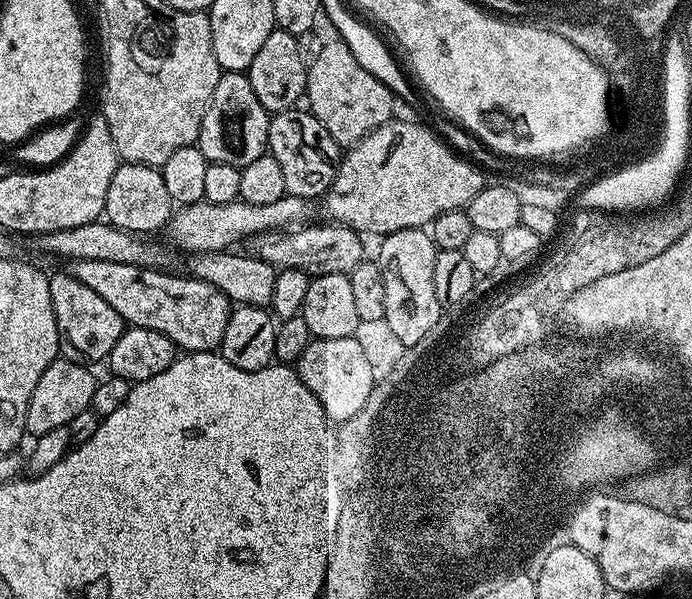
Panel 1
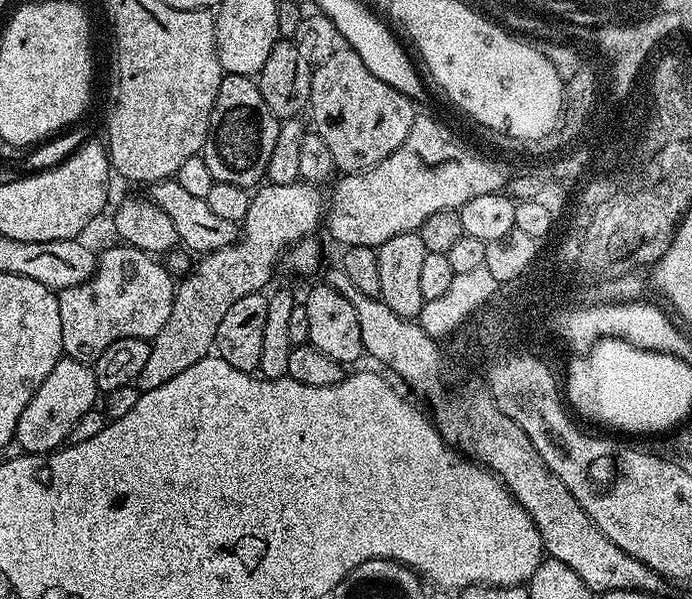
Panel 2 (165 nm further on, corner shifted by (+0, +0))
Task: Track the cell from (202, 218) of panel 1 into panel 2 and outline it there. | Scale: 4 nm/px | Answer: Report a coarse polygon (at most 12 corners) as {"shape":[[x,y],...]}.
{"shape":[[418,114],[335,181],[326,228],[377,249],[505,186],[495,159]]}

